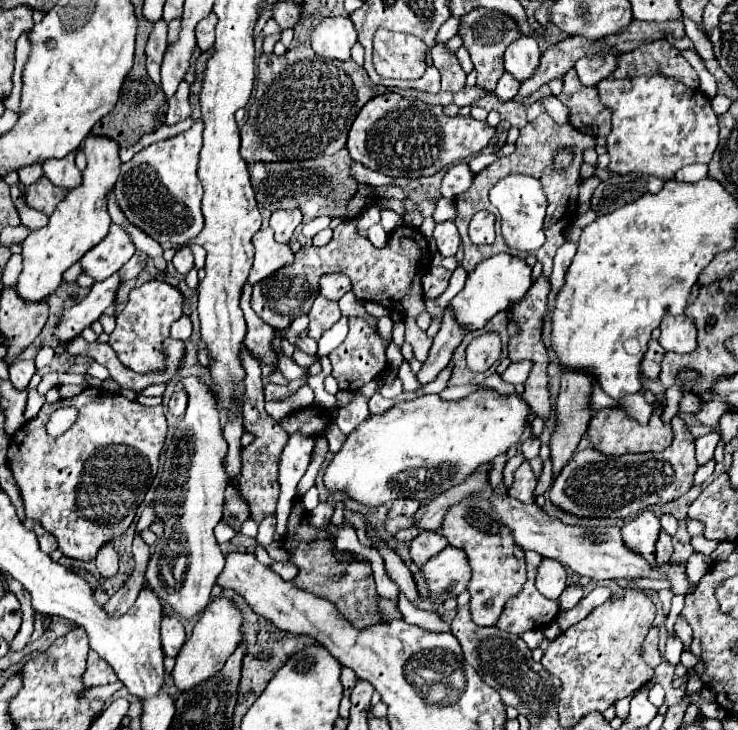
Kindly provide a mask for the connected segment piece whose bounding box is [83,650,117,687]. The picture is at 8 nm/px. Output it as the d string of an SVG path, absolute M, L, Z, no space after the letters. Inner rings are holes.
M91 650L89 658L87 658L87 672L83 676L83 682L87 684L87 687L93 687L109 684L115 680L117 680L117 676L113 674L113 668Z

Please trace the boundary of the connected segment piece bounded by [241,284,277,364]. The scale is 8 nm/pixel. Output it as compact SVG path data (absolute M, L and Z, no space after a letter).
M249 284L243 286L241 310L243 310L245 322L247 322L247 334L245 334L243 344L249 348L249 352L257 360L261 360L265 364L277 364L277 358L269 346L275 330L269 324L265 324L261 318L257 318L257 314L251 310L251 286Z

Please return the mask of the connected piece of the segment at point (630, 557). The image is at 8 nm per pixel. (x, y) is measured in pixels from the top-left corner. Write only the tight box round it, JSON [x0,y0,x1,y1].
[489,496,695,594]

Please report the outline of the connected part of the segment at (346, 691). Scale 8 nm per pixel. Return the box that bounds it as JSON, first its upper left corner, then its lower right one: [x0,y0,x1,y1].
[341,668,357,696]

